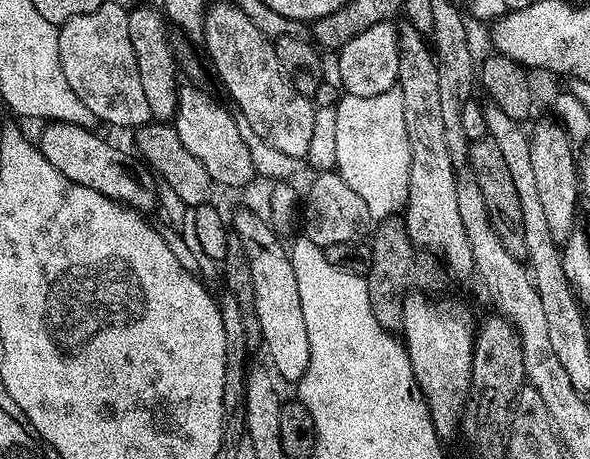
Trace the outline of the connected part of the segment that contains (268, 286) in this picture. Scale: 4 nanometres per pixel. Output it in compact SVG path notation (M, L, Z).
M235 212L233 219L231 215L231 231L239 237L249 267L247 283L253 286L253 315L257 318L255 326L260 332L260 342L269 354L268 366L278 376L281 374L290 385L296 384L305 376L309 364L309 342L288 250L284 246L281 248L282 240L270 227L264 214Z

